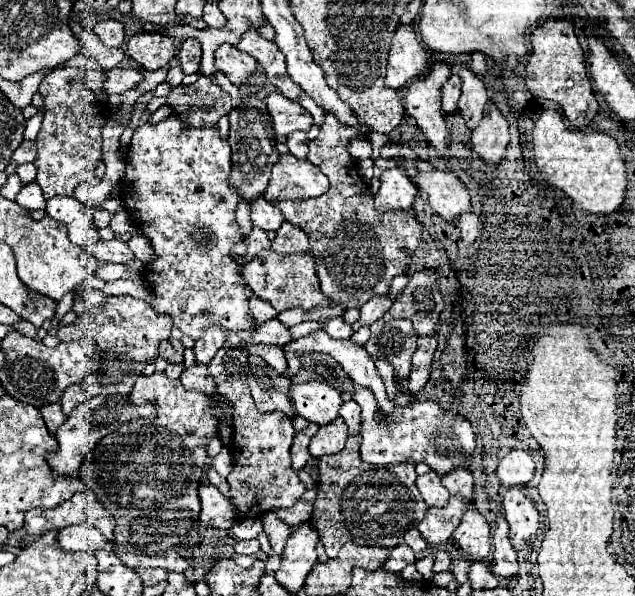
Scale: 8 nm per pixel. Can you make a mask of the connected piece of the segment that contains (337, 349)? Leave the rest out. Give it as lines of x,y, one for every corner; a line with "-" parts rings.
316,330
316,332
308,334
308,336
304,336
304,338
298,338
298,340
288,342
288,346
284,346
282,350
284,350
284,354
294,354
294,356
300,356
300,354
306,354
306,352
324,352
324,354
332,356
332,358
344,368
344,372
354,380
356,386
366,386
366,388
370,388
370,390
376,394
376,402
378,402
378,406
380,406
382,412
388,412
388,408
396,406
396,402
390,402
390,400
388,400
386,390
384,390
382,376
378,374
378,370
376,370
372,358
368,358
366,350
364,350
362,346
354,344
352,340
336,340
336,338
328,336
324,330

